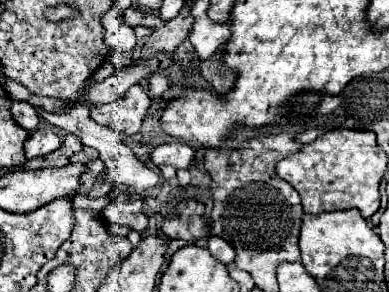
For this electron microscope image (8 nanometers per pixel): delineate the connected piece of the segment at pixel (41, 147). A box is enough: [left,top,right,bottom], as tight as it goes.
[25,128,61,158]

